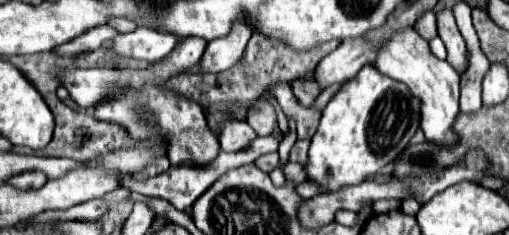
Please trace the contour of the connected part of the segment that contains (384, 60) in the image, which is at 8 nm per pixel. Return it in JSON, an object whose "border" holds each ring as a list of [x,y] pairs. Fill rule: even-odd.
{"border":[[[406,28],[402,32],[396,32],[388,44],[382,46],[376,58],[376,68],[390,76],[392,80],[398,80],[410,88],[410,92],[420,100],[420,128],[426,136],[426,142],[432,142],[436,146],[454,148],[460,138],[452,130],[456,116],[460,112],[458,108],[458,96],[460,96],[460,74],[454,72],[454,68],[446,60],[438,60],[424,38],[414,28]]]}

